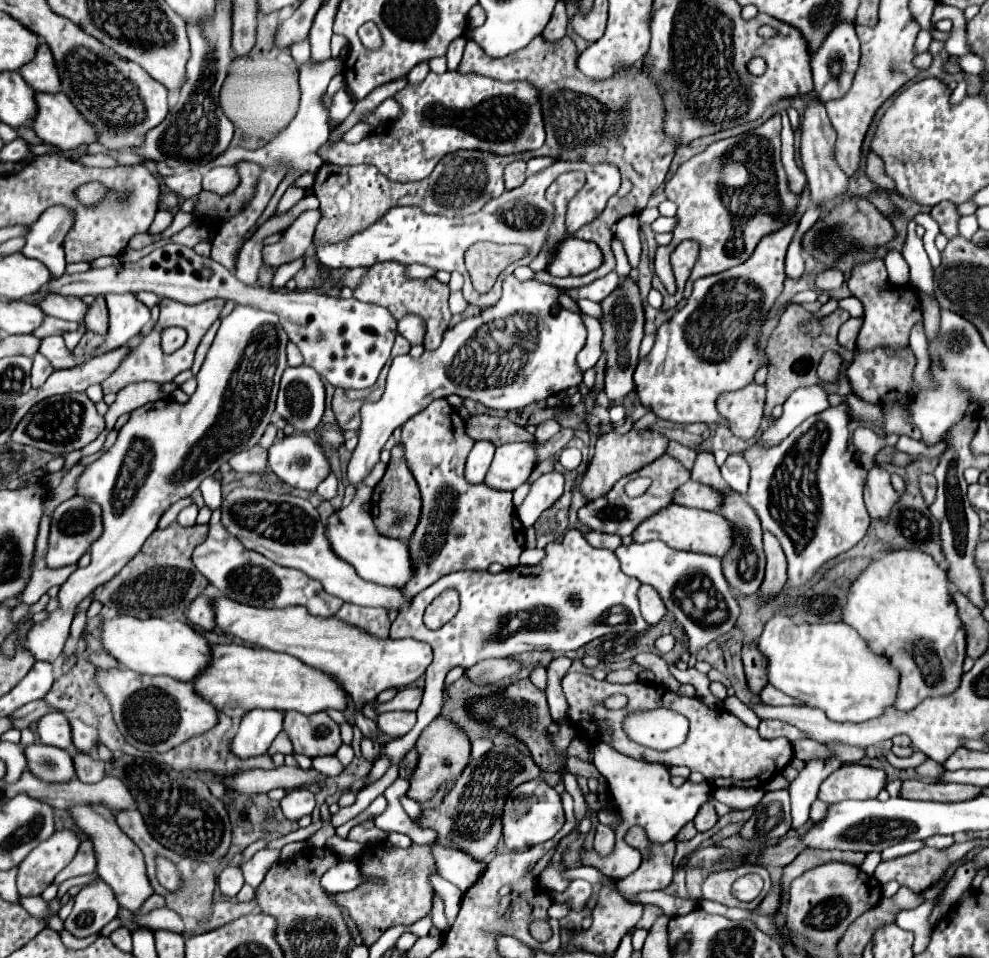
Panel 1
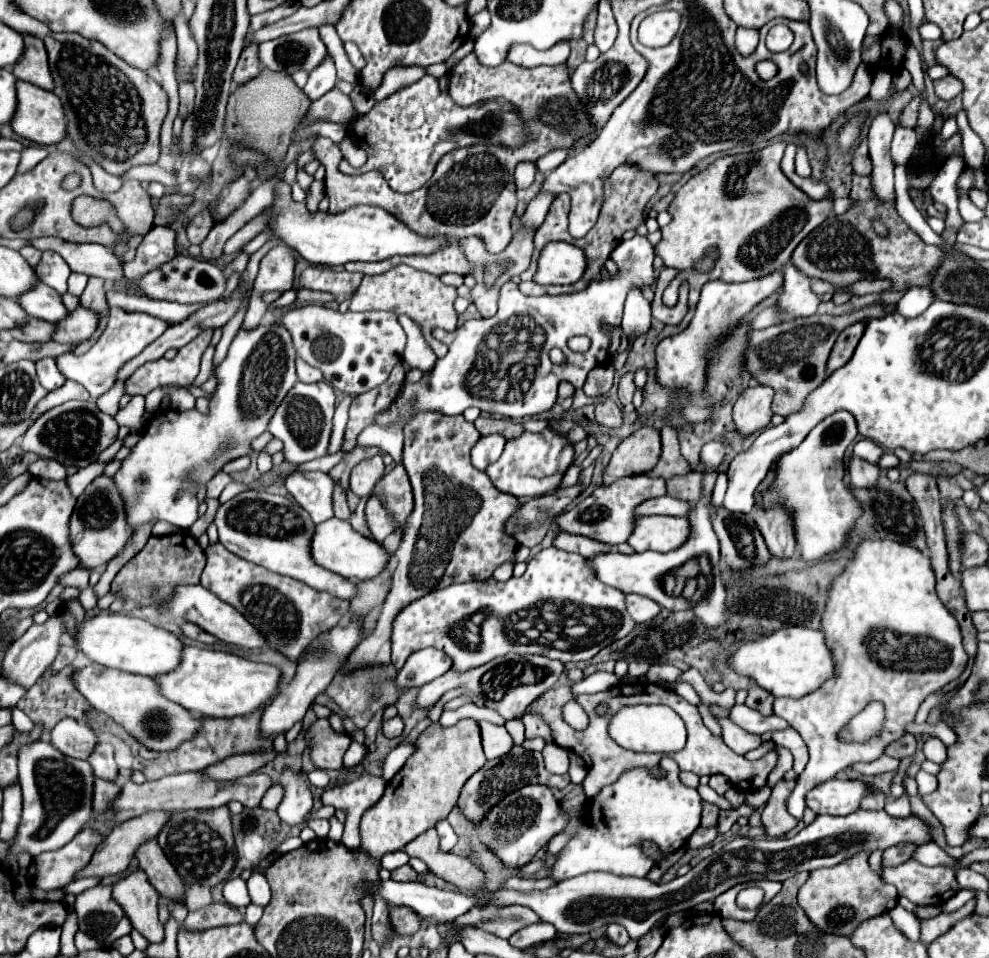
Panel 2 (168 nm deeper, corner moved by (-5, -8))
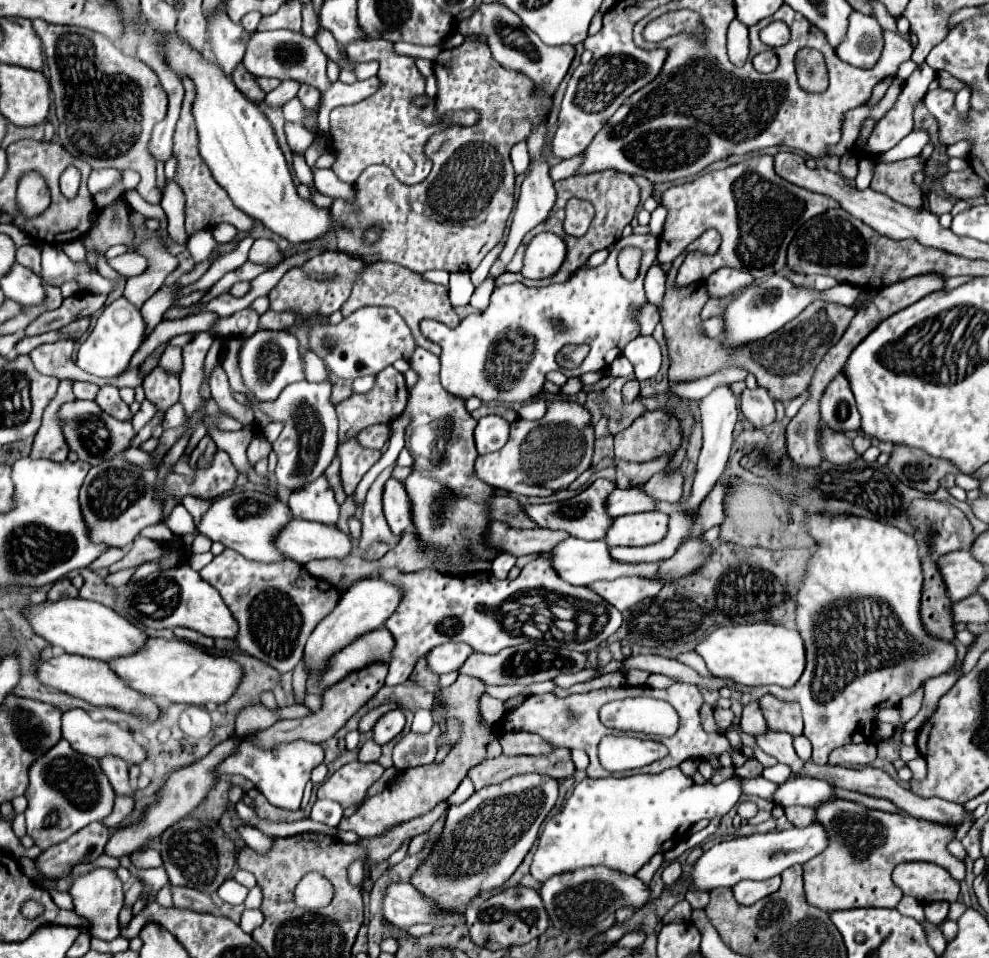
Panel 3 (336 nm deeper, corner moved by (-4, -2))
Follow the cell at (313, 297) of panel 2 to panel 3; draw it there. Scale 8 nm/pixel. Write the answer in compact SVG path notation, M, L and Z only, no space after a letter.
M267 310L267 312L261 316L259 324L261 324L261 328L267 328L267 330L285 330L285 328L291 326L291 320L293 320L293 318L295 318L295 314L293 314L291 310L287 310L287 312Z

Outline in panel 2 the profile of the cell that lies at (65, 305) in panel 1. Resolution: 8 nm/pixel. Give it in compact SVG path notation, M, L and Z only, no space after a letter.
M38 282L32 290L24 292L18 298L18 302L20 302L20 306L24 306L28 316L56 324L62 318L66 318L66 314L68 314L68 310L64 308L60 298L62 296L56 294L56 290L52 290L50 286L44 286L44 282Z

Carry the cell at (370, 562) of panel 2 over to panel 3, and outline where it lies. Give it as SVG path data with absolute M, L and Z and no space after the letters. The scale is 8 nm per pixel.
M295 518L283 528L281 536L277 536L277 548L281 548L289 560L305 566L317 558L347 558L351 538L337 526Z

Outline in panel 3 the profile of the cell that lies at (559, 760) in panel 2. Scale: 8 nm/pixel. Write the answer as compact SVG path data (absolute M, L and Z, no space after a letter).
M509 732L509 734L501 736L499 742L507 756L549 754L551 750L555 750L553 744L547 744L547 740L543 740L537 734L529 734L529 732Z

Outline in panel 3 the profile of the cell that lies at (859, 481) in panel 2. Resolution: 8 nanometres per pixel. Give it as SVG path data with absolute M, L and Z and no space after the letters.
M823 432L823 452L829 462L837 464L851 464L857 458L861 458L853 446L851 440L845 434L835 434L835 432Z

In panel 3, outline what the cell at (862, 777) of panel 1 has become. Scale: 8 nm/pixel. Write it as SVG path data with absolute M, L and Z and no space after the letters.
M793 778L787 780L779 786L775 792L775 804L779 806L791 806L791 804L801 804L801 806L811 806L819 808L825 802L839 800L835 794L835 786L829 784L827 780L819 778Z

